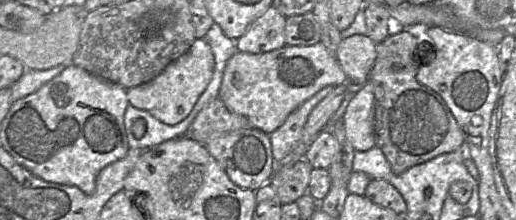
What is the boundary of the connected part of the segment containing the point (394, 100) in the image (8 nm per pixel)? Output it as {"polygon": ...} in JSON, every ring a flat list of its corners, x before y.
{"polygon":[[393,23,392,33,383,42,377,44,377,57,369,73,368,81,373,85,374,89,374,135,376,140,376,146,383,152,383,154,386,157,386,160,390,164,392,172,396,175,403,173,410,167,419,165,435,157,438,157,439,155,458,150,464,144,464,138,462,132,445,101,440,97,438,93,428,88,427,86,420,84,416,79,418,68,421,64,424,63,424,60,422,63,420,61,420,50,418,48,418,43,420,41,421,43,427,43,427,44,429,44,429,42,433,43,433,40,428,35,426,35,426,28,428,27,436,27,436,26,415,25,413,27,404,28,404,27,397,27,397,25]]}

